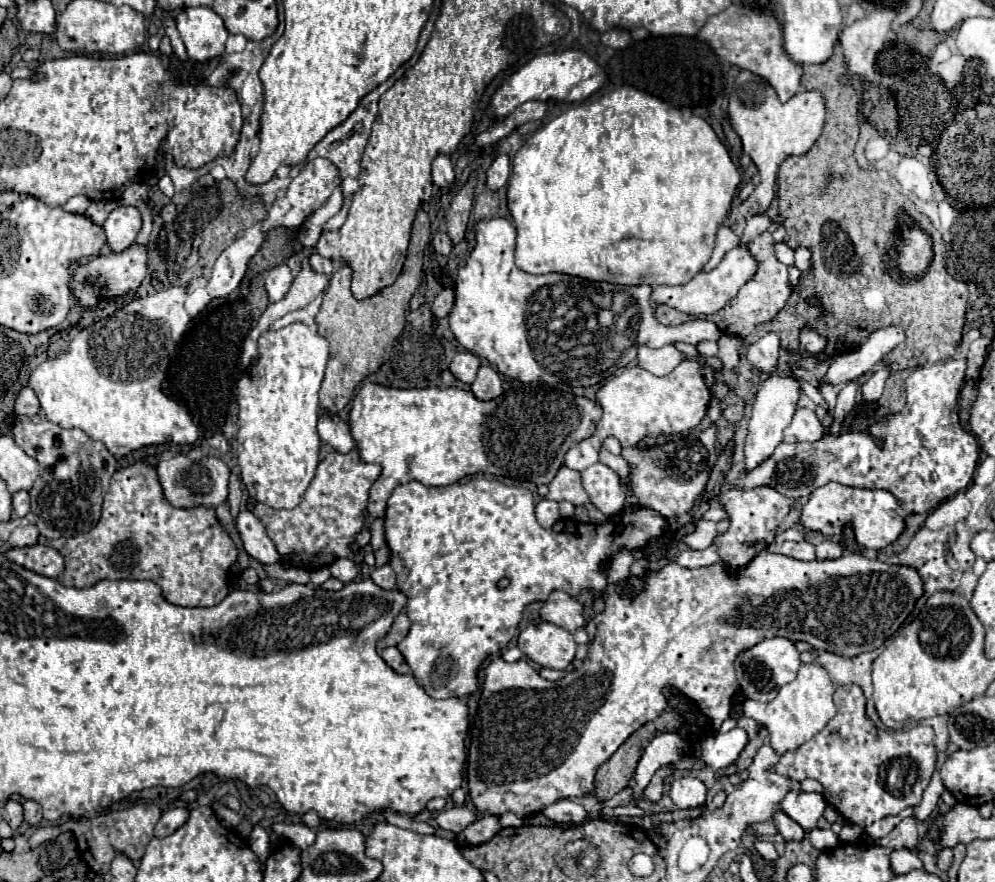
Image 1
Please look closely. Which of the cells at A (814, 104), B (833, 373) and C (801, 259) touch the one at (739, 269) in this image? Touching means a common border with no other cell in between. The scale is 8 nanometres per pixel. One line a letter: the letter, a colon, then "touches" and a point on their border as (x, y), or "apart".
A: touches (749, 219)
B: apart
C: apart

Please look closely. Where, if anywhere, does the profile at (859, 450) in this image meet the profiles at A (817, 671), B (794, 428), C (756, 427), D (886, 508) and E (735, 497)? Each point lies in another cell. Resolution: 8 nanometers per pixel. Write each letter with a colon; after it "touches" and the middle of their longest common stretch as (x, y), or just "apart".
A: apart
B: touches (805, 441)
C: touches (767, 457)
D: touches (862, 488)
E: touches (770, 487)

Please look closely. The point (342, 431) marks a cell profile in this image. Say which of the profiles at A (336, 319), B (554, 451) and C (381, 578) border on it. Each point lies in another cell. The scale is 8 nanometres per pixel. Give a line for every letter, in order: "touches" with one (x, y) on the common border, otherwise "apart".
A: touches (330, 415)
B: touches (351, 432)
C: apart

